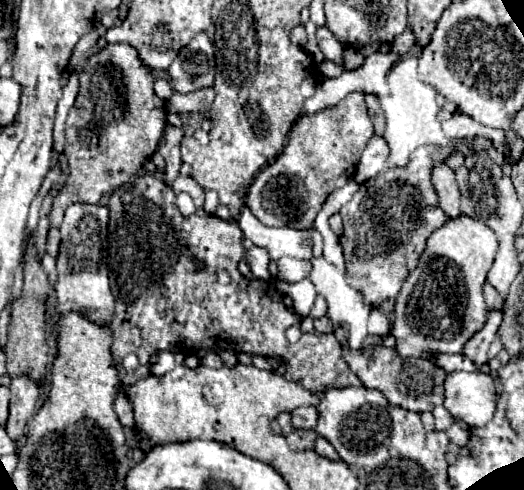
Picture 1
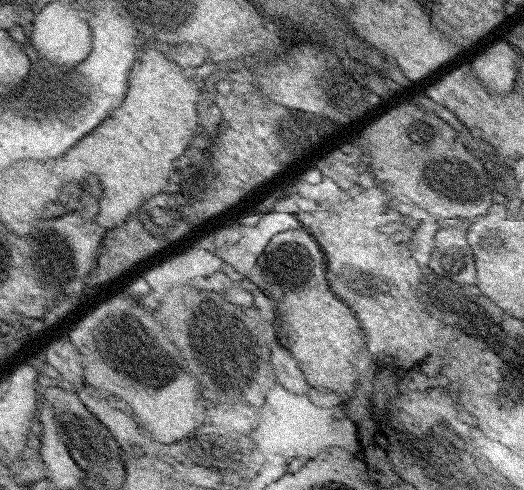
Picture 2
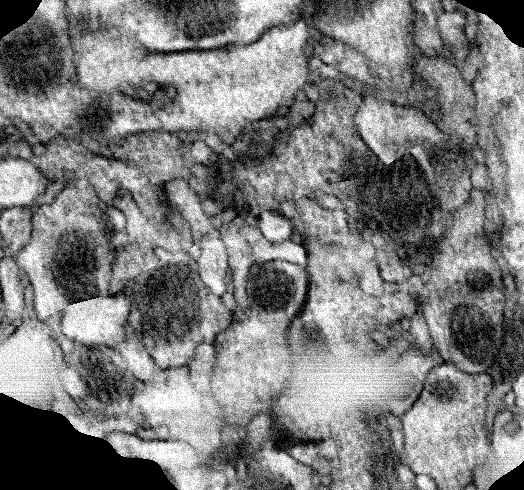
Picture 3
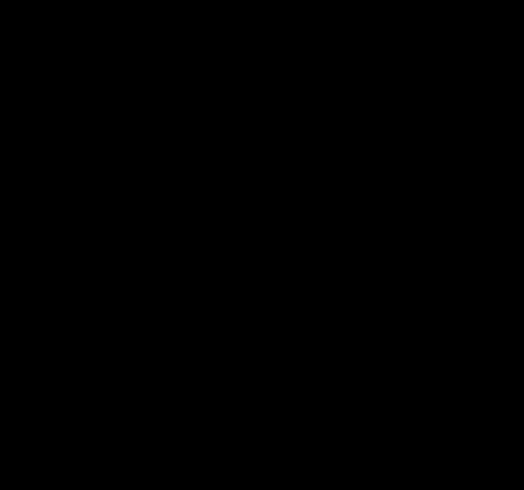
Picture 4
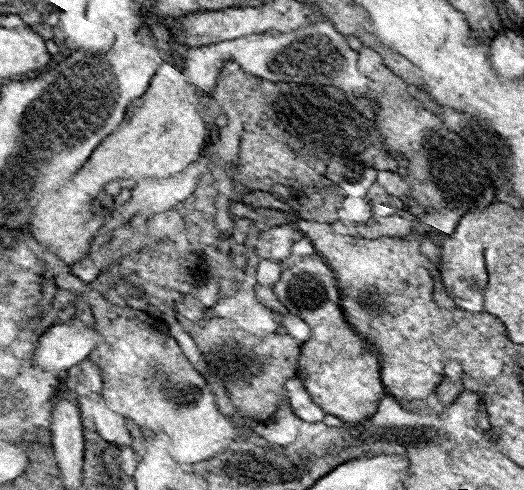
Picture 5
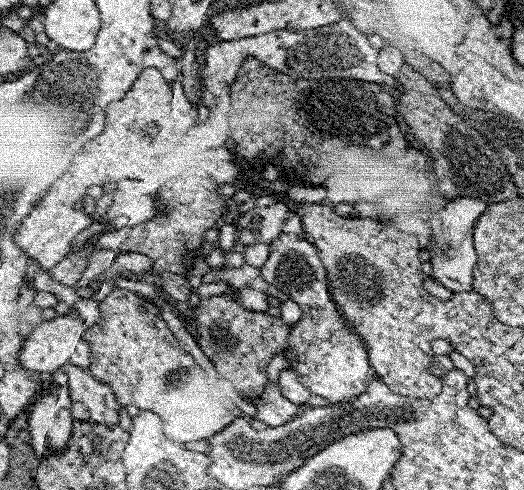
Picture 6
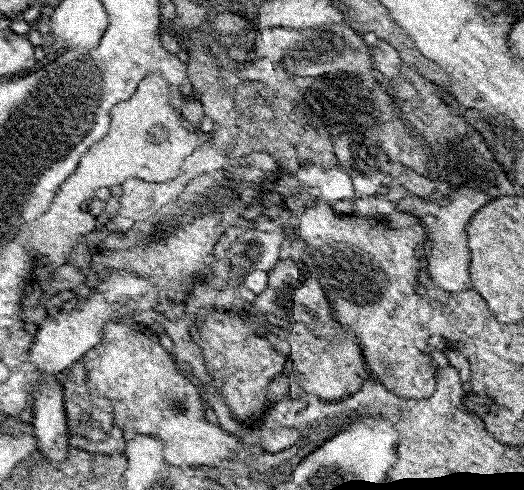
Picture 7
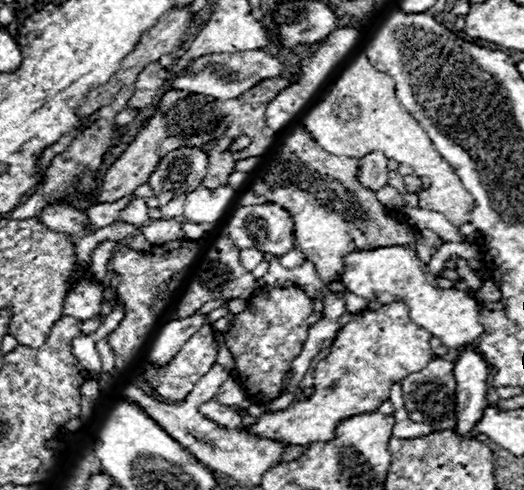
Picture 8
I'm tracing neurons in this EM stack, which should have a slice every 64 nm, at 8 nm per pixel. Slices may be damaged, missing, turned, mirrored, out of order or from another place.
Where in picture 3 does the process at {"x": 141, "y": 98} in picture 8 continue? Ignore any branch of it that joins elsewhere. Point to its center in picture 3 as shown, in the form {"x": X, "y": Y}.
{"x": 479, "y": 174}

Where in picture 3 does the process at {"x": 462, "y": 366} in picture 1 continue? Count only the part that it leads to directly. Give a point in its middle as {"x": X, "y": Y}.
{"x": 55, "y": 189}

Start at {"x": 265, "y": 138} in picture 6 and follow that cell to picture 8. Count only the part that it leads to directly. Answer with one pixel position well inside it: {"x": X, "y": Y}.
{"x": 182, "y": 119}

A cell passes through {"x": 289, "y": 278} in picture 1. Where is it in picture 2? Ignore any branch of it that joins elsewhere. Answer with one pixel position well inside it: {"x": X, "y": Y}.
{"x": 228, "y": 237}

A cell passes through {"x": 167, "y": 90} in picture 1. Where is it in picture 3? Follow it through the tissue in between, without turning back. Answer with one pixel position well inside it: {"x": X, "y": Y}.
{"x": 420, "y": 335}

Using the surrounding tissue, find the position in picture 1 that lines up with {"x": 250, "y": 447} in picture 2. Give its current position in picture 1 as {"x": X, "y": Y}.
{"x": 455, "y": 156}

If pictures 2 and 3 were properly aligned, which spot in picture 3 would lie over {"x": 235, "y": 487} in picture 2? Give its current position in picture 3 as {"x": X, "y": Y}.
{"x": 88, "y": 410}

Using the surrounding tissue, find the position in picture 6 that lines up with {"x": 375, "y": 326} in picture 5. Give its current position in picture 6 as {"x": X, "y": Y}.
{"x": 364, "y": 306}

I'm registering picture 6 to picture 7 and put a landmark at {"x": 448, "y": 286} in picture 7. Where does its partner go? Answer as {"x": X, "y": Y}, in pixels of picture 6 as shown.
{"x": 453, "y": 288}

